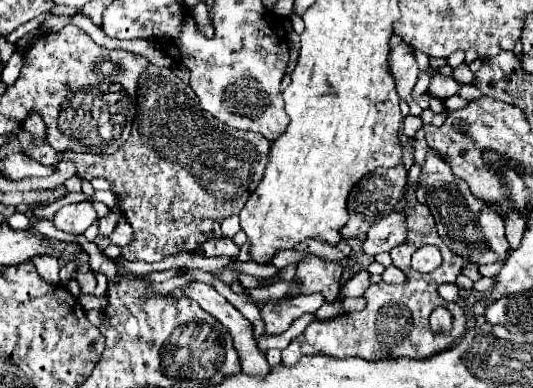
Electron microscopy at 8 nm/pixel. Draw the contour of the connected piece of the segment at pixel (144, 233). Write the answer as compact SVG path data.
M148 66L138 78L138 106L136 118L132 126L130 138L108 156L94 154L76 154L76 152L56 152L46 142L38 142L38 138L30 138L26 130L18 132L18 140L22 152L32 160L44 166L56 166L60 160L70 160L76 164L78 178L96 178L102 176L112 184L114 194L118 196L118 206L122 208L126 220L134 230L134 240L122 248L122 256L126 260L144 260L158 262L176 252L194 252L198 244L210 238L222 238L220 224L224 218L232 214L240 214L248 196L256 190L262 180L264 168L268 164L270 142L256 132L234 130L214 116L206 114L194 90L184 84L170 68Z

